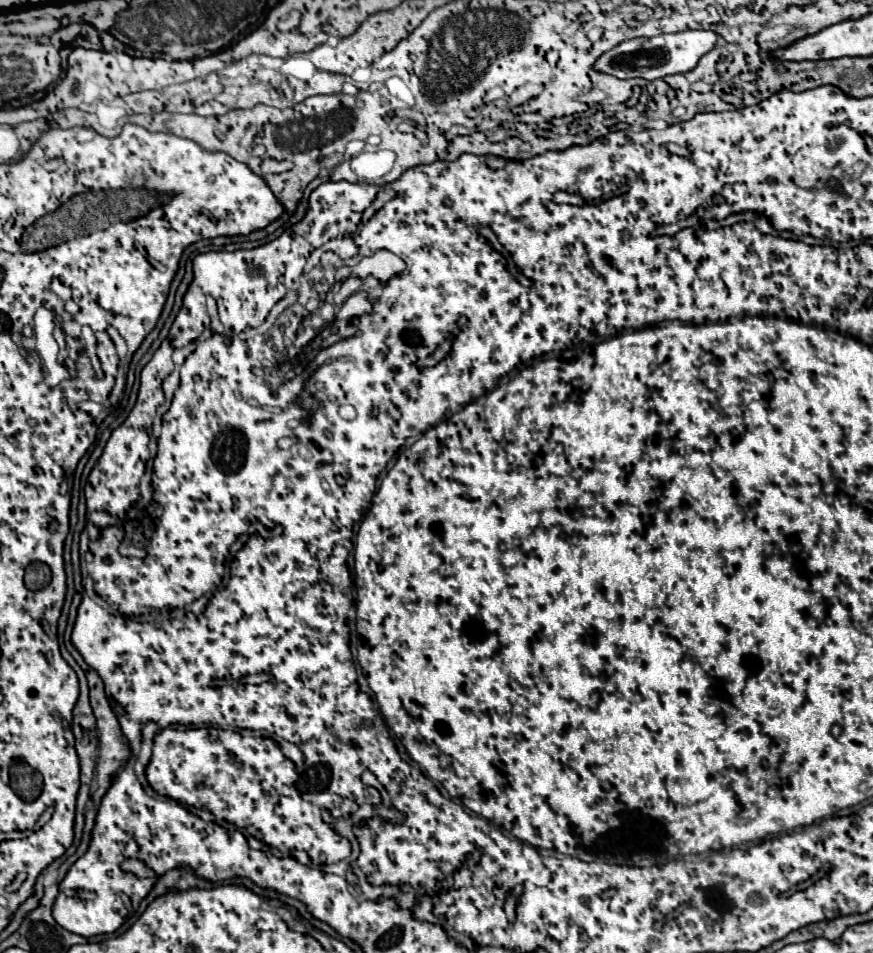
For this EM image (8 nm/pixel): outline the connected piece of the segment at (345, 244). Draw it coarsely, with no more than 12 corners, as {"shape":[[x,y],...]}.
{"shape":[[347,238],[332,239],[321,247],[341,259],[359,253],[355,243]]}

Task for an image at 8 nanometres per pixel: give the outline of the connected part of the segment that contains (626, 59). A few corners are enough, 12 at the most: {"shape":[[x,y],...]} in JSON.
{"shape":[[714,31],[638,37],[592,67],[618,79],[686,73]]}

